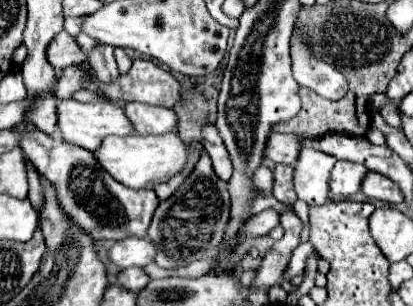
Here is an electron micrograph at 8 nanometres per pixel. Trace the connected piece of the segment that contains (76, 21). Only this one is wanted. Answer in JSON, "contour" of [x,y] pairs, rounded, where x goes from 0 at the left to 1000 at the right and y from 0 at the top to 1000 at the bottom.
{"contour":[[[160,56],[155,65],[155,98],[169,108],[177,121],[194,111],[203,59],[196,56]]]}

